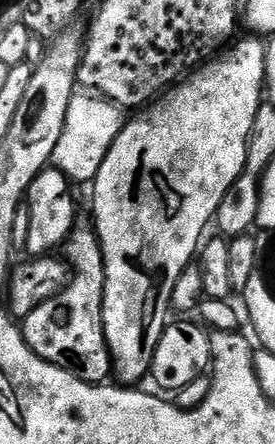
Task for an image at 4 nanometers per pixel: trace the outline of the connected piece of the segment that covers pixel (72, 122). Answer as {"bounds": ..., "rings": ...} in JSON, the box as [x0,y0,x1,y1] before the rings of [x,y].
{"bounds":[51,94,125,182],"rings":[[[76,94],[71,97],[61,142],[57,142],[57,150],[53,150],[51,155],[51,164],[72,182],[94,181],[95,176],[101,170],[101,162],[105,162],[105,154],[113,146],[117,134],[121,134],[125,123],[124,109],[118,104],[113,104],[98,94],[83,95],[87,96]]]}

